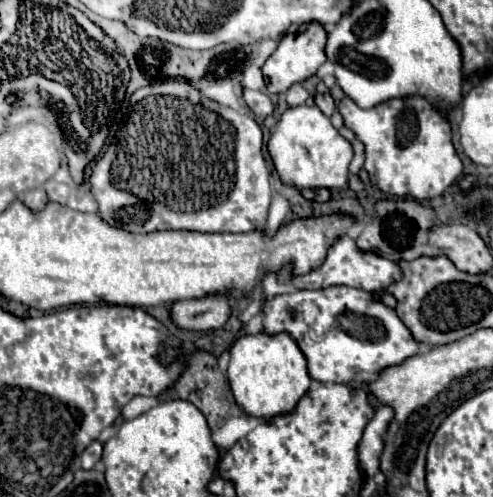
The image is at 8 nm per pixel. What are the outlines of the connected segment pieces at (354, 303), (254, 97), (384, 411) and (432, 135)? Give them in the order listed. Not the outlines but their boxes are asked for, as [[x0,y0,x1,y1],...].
[[264,287,420,383],[244,89,272,119],[358,407,392,477],[338,97,462,201]]

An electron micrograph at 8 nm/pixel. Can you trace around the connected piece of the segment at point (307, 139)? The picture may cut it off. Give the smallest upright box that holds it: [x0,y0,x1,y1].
[268,107,352,189]

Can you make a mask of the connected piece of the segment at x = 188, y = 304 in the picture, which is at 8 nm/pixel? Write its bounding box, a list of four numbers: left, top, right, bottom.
[170,295,230,331]

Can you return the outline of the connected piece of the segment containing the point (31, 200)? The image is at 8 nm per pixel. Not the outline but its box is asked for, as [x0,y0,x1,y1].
[22,189,48,211]

